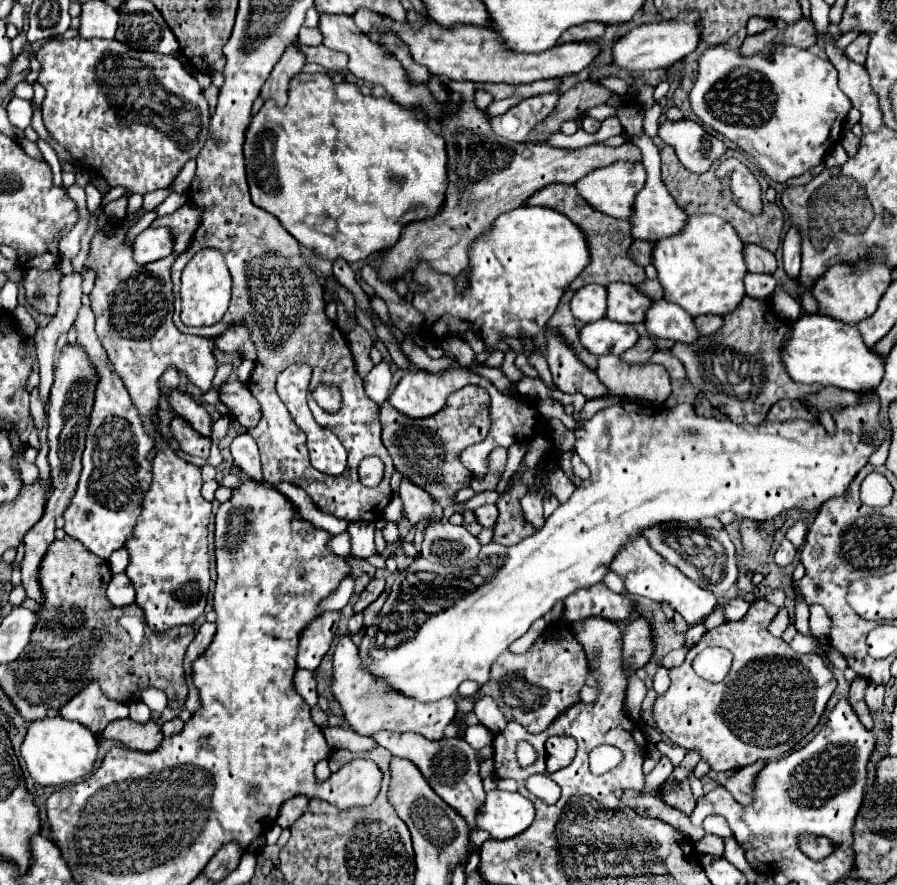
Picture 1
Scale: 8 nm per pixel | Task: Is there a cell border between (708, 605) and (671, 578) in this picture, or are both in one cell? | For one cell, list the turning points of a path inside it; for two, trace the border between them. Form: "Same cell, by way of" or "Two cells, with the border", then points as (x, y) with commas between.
Same cell, by way of (687, 597)

